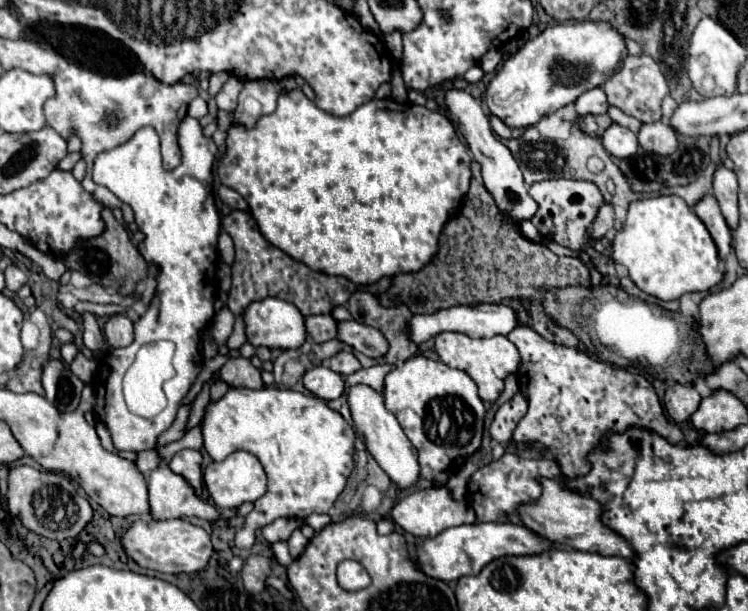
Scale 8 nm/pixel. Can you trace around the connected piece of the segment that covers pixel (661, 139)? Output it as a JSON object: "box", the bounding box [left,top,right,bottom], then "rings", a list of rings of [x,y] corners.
{"box":[637,122,679,156],"rings":[[[667,122],[643,124],[637,136],[639,136],[639,146],[651,154],[671,156],[679,148],[679,134]]]}

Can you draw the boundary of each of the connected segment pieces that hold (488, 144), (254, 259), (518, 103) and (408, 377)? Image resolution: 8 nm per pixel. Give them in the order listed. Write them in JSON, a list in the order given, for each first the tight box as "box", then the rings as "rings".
[{"box":[445,90,537,222],"rings":[[[447,90],[445,106],[449,112],[449,120],[457,124],[459,132],[465,136],[465,140],[469,144],[469,150],[473,152],[473,158],[481,164],[485,188],[493,194],[499,210],[503,210],[507,216],[511,216],[517,222],[529,220],[531,214],[535,214],[535,210],[537,210],[535,200],[527,194],[527,188],[525,188],[525,182],[523,182],[523,176],[521,176],[521,170],[519,170],[515,158],[507,150],[507,146],[503,142],[499,142],[497,136],[493,134],[493,130],[489,126],[489,118],[485,116],[485,112],[481,108],[481,102],[477,102],[475,98],[471,98],[471,94],[467,94],[463,90]]]},{"box":[225,210,351,350],"rings":[[[233,210],[229,216],[225,216],[225,232],[235,242],[235,262],[233,262],[231,292],[229,292],[227,306],[235,314],[237,322],[235,322],[233,334],[227,340],[229,350],[239,350],[245,344],[245,326],[243,326],[243,320],[241,320],[241,312],[249,302],[263,300],[267,296],[275,296],[275,298],[281,298],[285,302],[295,304],[303,316],[311,316],[311,314],[331,314],[331,310],[335,306],[345,304],[347,298],[351,296],[347,278],[329,276],[329,274],[319,272],[319,282],[317,282],[317,272],[313,272],[303,262],[289,258],[279,248],[271,246],[263,238],[263,234],[259,232],[251,214],[241,212],[241,210]]]},{"box":[485,22,625,128],"rings":[[[605,22],[549,26],[503,64],[485,90],[485,104],[489,114],[501,118],[509,128],[529,128],[545,114],[575,102],[583,90],[601,86],[625,56],[623,36]]]},{"box":[385,356,485,484],"rings":[[[425,356],[409,358],[385,376],[385,408],[395,414],[403,432],[419,452],[421,478],[445,484],[481,446],[485,406],[475,382],[463,370]]]}]

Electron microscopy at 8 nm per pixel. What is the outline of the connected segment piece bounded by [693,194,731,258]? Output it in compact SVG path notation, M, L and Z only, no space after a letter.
M705 194L695 206L693 206L695 214L703 220L703 224L707 226L707 230L711 232L717 248L719 248L719 256L725 258L731 250L731 228L727 226L719 204L715 200L713 194Z

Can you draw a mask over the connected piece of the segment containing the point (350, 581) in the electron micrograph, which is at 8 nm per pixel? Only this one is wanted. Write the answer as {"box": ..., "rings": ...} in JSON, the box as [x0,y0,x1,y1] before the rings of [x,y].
{"box":[337,560,371,592],"rings":[[[343,560],[339,564],[339,568],[337,568],[337,580],[339,580],[339,584],[345,590],[351,590],[351,592],[361,590],[361,588],[365,588],[371,582],[367,570],[359,562],[355,562],[355,560]]]}

